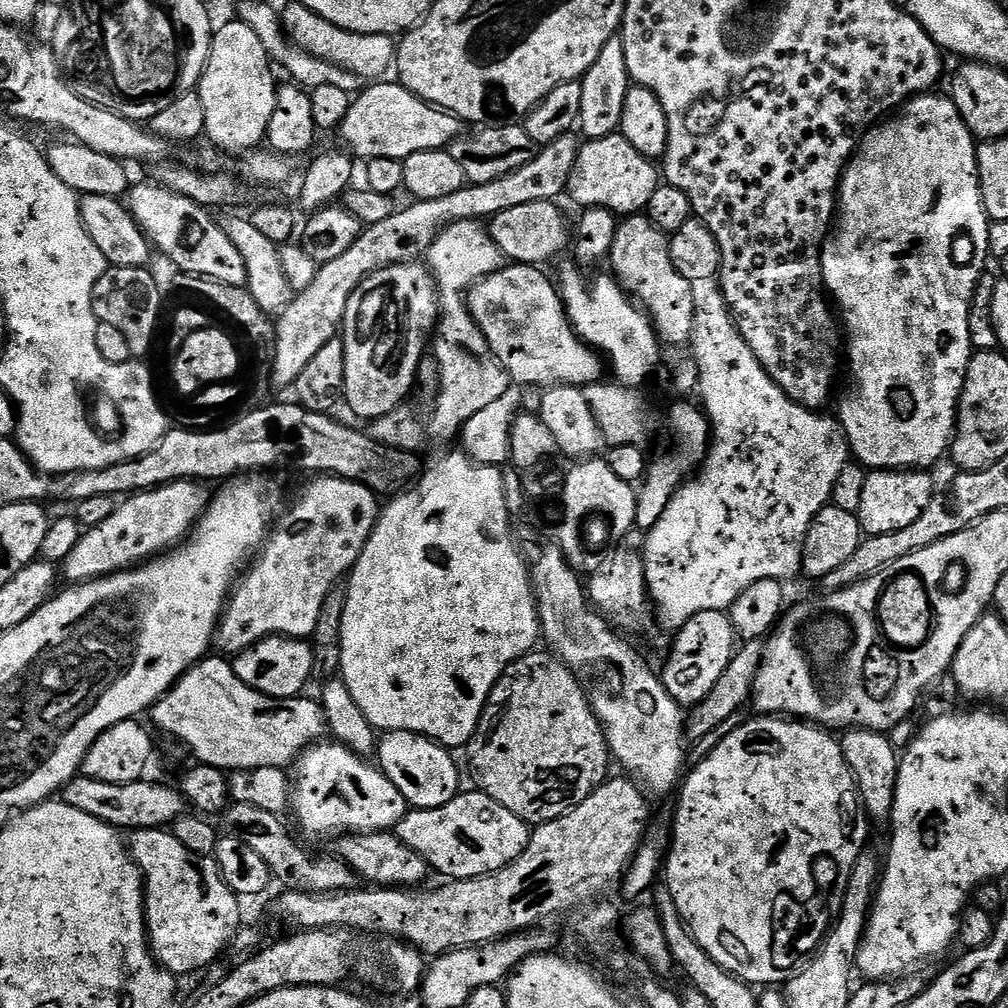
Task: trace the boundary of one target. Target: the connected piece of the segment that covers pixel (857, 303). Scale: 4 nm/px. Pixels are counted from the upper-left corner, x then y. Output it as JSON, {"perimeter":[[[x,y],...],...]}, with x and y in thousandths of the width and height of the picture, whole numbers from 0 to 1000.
{"perimeter":[[[914,93],[905,96],[904,99],[900,100],[900,102],[892,108],[892,111],[889,114],[893,115],[886,114],[884,117],[870,122],[868,125],[862,127],[861,132],[855,136],[852,147],[850,147],[849,152],[845,154],[845,158],[842,159],[841,166],[837,169],[837,174],[833,176],[833,186],[831,188],[831,213],[828,215],[827,225],[824,227],[821,237],[817,239],[817,244],[813,252],[813,272],[817,275],[817,285],[820,293],[824,295],[827,302],[827,297],[829,297],[830,303],[828,302],[828,305],[831,307],[831,310],[831,305],[833,305],[834,311],[832,310],[832,313],[835,314],[835,321],[839,326],[839,361],[842,361],[842,363],[845,364],[845,373],[849,376],[850,385],[849,397],[837,397],[834,399],[831,416],[834,425],[837,426],[837,432],[841,435],[841,443],[844,451],[848,453],[848,455],[850,452],[850,454],[854,456],[852,459],[861,466],[921,466],[923,465],[921,463],[923,463],[924,460],[931,459],[936,452],[938,455],[948,427],[948,410],[952,404],[952,391],[956,388],[956,376],[960,370],[960,361],[964,358],[966,352],[966,346],[962,339],[962,319],[960,318],[960,313],[962,312],[962,304],[964,303],[964,293],[968,287],[968,279],[971,278],[973,274],[977,273],[978,266],[976,266],[976,261],[978,261],[979,258],[982,258],[982,251],[980,249],[980,228],[982,219],[979,212],[976,211],[976,205],[974,204],[972,178],[970,177],[970,165],[968,164],[968,148],[970,143],[966,138],[963,129],[958,125],[954,113],[950,113],[948,102],[939,94],[925,94],[929,93]]]}

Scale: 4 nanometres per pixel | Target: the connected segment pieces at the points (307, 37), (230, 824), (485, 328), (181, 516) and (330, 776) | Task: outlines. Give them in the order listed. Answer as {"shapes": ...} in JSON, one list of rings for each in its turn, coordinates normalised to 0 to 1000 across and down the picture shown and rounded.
{"shapes":[[[[300,2],[286,4],[280,8],[280,23],[286,39],[297,48],[302,48],[312,58],[319,58],[331,65],[339,65],[357,75],[361,81],[377,81],[384,71],[390,70],[393,62],[394,41],[379,34],[351,34],[347,30],[339,30],[339,26],[331,26],[331,22],[323,22],[312,10],[308,10]]],[[[233,796],[227,797],[226,801],[216,811],[216,817],[221,828],[236,831],[236,835],[245,835],[248,843],[257,847],[260,855],[264,855],[264,859],[269,863],[271,870],[275,874],[279,873],[286,885],[322,887],[324,885],[342,884],[346,880],[346,866],[343,864],[343,858],[332,851],[310,853],[308,846],[301,845],[290,834],[290,829],[282,822],[280,814],[281,813],[278,810],[268,808],[264,804],[256,804],[252,800]]],[[[505,261],[490,272],[478,276],[464,287],[464,307],[470,319],[478,327],[486,347],[494,359],[504,368],[505,378],[509,382],[527,381],[539,387],[552,382],[567,382],[578,386],[583,381],[596,380],[601,365],[595,362],[596,354],[584,347],[579,338],[571,332],[563,320],[563,311],[560,309],[553,283],[540,271],[541,267],[527,262]]],[[[173,476],[169,480],[160,480],[157,484],[128,491],[122,498],[116,499],[113,510],[109,510],[105,518],[90,521],[80,531],[77,542],[73,542],[73,546],[69,546],[69,550],[62,557],[63,574],[64,571],[67,577],[97,575],[100,571],[132,563],[176,543],[193,525],[195,516],[206,507],[208,491],[202,484],[205,483],[193,476]]],[[[314,736],[309,742],[303,742],[299,748],[296,757],[293,759],[292,777],[290,778],[290,793],[288,795],[289,809],[294,809],[294,813],[306,825],[329,825],[328,827],[352,827],[354,825],[383,825],[390,820],[392,814],[402,810],[407,805],[407,800],[403,796],[403,792],[397,790],[395,780],[391,780],[391,776],[387,776],[387,772],[383,772],[381,767],[377,765],[372,757],[366,756],[362,751],[351,748],[342,738],[336,736],[328,736],[329,738],[321,738],[322,736]]]]}

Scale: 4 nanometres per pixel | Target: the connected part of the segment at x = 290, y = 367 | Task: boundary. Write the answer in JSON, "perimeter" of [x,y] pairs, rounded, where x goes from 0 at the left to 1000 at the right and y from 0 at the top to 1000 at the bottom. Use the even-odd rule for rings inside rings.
{"perimeter":[[[564,133],[550,141],[539,144],[532,155],[522,165],[481,183],[464,183],[454,192],[446,192],[443,196],[415,198],[406,201],[406,206],[398,205],[387,216],[379,216],[379,220],[366,222],[358,229],[355,240],[331,256],[331,260],[323,260],[313,267],[313,275],[304,288],[293,291],[281,310],[273,318],[274,346],[268,359],[270,364],[271,386],[289,386],[296,379],[296,371],[304,367],[304,363],[323,343],[323,339],[334,336],[338,332],[343,300],[347,300],[347,292],[367,273],[385,262],[408,262],[416,259],[425,249],[425,245],[433,239],[437,229],[450,220],[459,218],[483,219],[498,212],[498,208],[507,208],[510,204],[522,204],[522,200],[551,199],[552,194],[561,193],[565,169],[575,152],[577,139],[574,134]]]}

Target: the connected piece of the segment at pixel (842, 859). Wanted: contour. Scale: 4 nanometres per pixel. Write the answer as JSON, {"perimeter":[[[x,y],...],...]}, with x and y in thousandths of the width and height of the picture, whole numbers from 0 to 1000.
{"perimeter":[[[754,708],[749,711],[751,714],[738,714],[734,716],[731,722],[723,728],[720,732],[716,732],[715,736],[711,738],[711,742],[694,758],[689,759],[678,771],[677,777],[674,779],[673,787],[675,786],[675,795],[671,798],[671,814],[667,817],[667,842],[662,842],[661,845],[661,869],[663,865],[663,874],[661,880],[663,886],[669,891],[669,895],[675,904],[675,912],[682,917],[683,922],[687,924],[687,929],[692,935],[692,938],[696,938],[696,942],[708,954],[712,954],[712,958],[716,958],[724,966],[728,966],[733,972],[738,972],[741,976],[753,978],[753,976],[760,976],[756,978],[774,978],[786,971],[788,965],[814,939],[818,934],[818,930],[823,925],[823,911],[821,915],[821,897],[828,898],[831,891],[835,890],[840,881],[840,873],[843,871],[844,864],[847,863],[847,857],[852,851],[852,847],[859,841],[862,836],[861,820],[863,814],[858,807],[856,798],[853,797],[853,786],[849,782],[849,774],[845,770],[843,760],[839,756],[839,752],[833,743],[833,735],[824,725],[818,724],[811,719],[801,716],[791,716],[786,712],[771,712],[761,708]]]}

